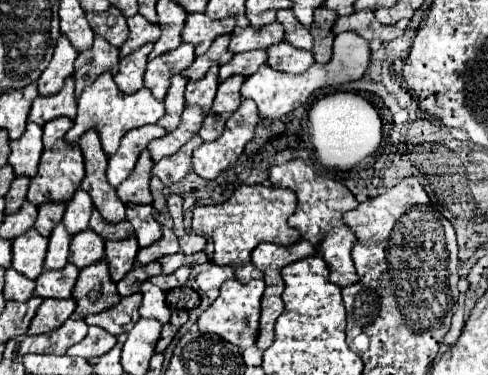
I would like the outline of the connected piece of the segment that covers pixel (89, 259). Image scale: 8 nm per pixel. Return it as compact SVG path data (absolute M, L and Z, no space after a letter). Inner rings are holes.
M86 228L74 234L68 260L74 262L78 268L86 268L104 258L104 244L106 240L102 240L100 234L94 234L94 230Z

